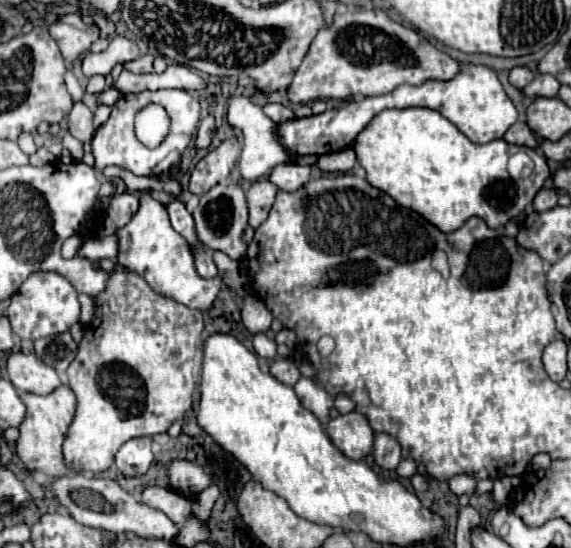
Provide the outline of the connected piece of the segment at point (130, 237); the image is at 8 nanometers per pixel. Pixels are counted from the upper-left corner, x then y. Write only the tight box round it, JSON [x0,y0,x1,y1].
[117,193,223,311]

